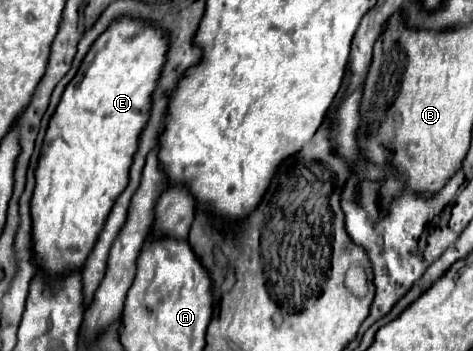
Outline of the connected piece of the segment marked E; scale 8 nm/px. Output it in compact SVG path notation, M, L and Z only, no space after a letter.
M116 18L104 34L92 44L76 76L66 86L62 100L50 118L42 154L36 168L36 190L32 196L32 250L36 266L58 276L64 270L82 270L98 232L114 200L122 194L128 182L132 156L138 148L138 138L148 122L152 94L160 80L168 54L168 34L140 18Z

